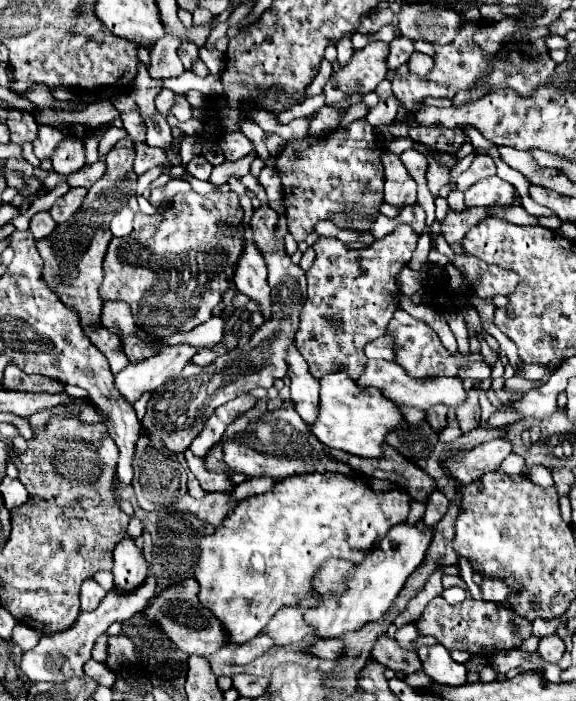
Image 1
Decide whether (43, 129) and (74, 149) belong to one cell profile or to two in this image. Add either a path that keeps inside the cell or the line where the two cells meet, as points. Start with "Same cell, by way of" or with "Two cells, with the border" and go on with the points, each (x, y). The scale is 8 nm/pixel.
Two cells, with the border (51, 158), (52, 154), (55, 152), (56, 146), (67, 135)

